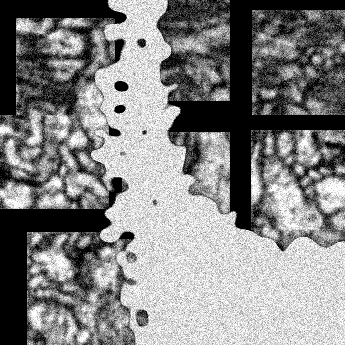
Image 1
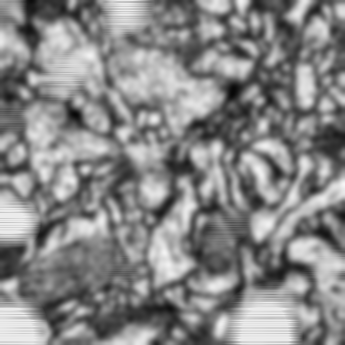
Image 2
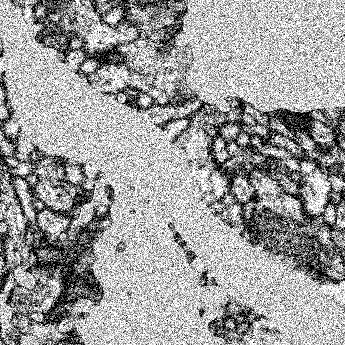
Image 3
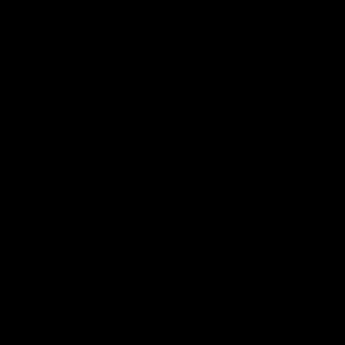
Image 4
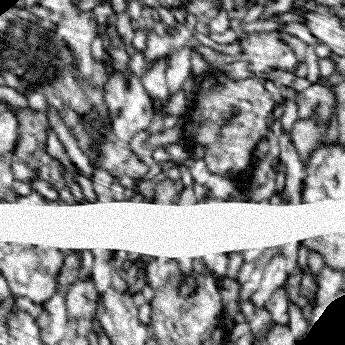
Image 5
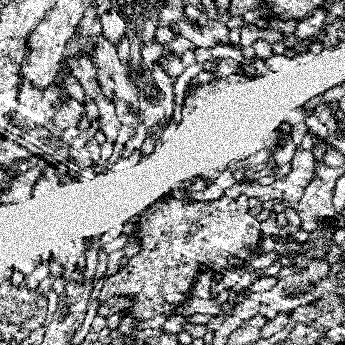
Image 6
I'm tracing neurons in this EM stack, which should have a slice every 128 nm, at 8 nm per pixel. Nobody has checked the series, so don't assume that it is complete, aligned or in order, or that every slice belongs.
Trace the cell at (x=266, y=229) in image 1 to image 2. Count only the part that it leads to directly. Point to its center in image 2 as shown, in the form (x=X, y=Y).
(x=94, y=116)

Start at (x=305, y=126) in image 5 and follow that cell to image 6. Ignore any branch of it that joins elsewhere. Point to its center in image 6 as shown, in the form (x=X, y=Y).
(x=274, y=325)

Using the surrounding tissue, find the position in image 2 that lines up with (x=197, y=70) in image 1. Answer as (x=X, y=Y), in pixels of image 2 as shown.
(x=207, y=274)

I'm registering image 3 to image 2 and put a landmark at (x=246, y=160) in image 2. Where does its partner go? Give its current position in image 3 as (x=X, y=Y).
(x=87, y=178)

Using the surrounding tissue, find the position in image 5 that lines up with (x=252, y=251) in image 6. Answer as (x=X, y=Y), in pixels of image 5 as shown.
(x=254, y=172)

